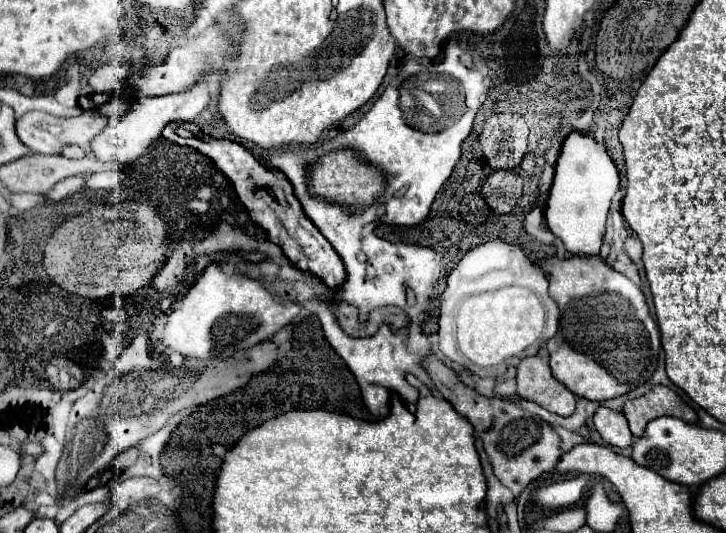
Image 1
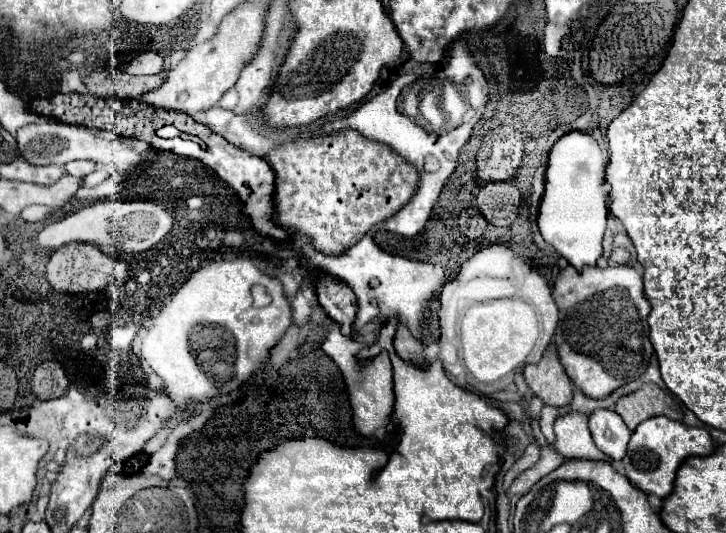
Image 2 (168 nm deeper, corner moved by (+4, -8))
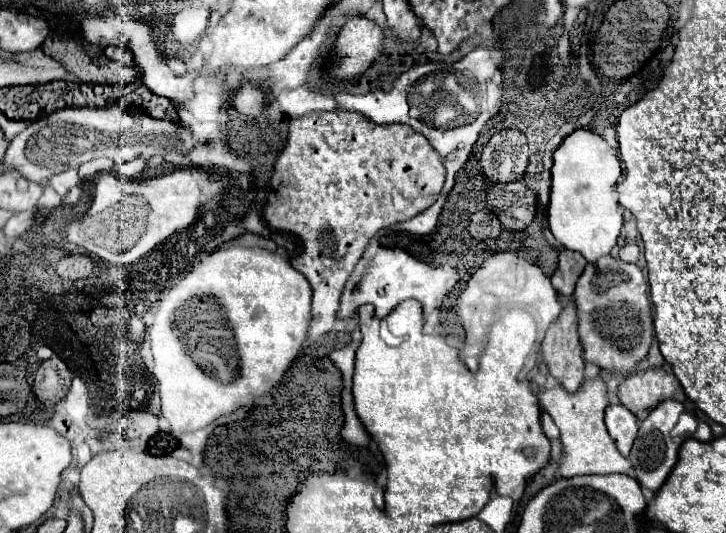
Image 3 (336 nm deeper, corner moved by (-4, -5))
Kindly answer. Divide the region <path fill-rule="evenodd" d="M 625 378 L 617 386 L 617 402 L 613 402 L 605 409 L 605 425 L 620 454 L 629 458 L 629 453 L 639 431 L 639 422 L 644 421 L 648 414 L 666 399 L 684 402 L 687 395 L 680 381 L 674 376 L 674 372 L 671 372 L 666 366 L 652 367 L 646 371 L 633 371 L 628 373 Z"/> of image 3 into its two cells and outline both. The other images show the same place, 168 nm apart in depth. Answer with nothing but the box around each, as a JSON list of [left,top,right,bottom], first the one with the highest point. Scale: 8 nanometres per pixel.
[[616,366,687,421],[605,402,639,458]]

